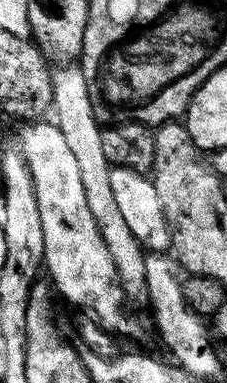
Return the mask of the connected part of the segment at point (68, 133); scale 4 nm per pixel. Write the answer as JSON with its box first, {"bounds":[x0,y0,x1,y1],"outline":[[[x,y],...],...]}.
{"bounds":[55,88,146,283],"outline":[[[82,88],[79,94],[55,93],[55,108],[60,112],[57,127],[61,130],[64,140],[68,140],[68,148],[72,148],[72,156],[76,156],[76,164],[80,167],[80,184],[84,184],[84,200],[88,200],[88,208],[92,208],[92,216],[96,220],[104,244],[108,244],[108,252],[112,256],[119,279],[123,283],[125,281],[141,283],[146,277],[144,247],[132,236],[128,223],[116,204],[116,196],[112,196],[110,179],[112,164],[104,156],[102,130],[94,119],[90,98],[92,99],[91,91],[86,88]]]}

